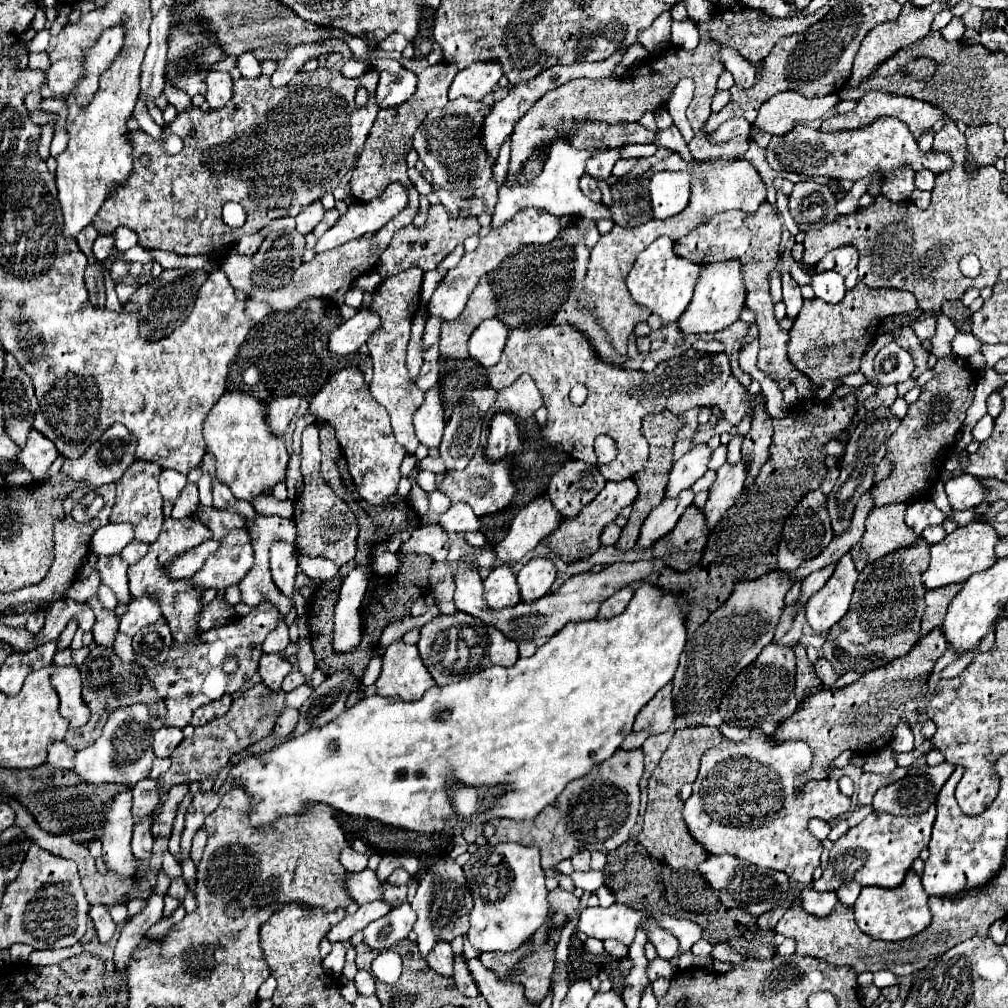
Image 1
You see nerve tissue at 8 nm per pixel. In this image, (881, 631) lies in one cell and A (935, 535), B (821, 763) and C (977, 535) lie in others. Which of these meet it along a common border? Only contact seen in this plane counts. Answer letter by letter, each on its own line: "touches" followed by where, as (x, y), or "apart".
A: touches (925, 539)
B: touches (895, 657)
C: touches (925, 568)

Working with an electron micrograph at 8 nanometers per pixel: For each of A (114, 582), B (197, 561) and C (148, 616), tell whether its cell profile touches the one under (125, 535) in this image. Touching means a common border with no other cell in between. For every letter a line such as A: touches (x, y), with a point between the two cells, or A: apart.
A: touches (108, 554)
B: apart
C: apart

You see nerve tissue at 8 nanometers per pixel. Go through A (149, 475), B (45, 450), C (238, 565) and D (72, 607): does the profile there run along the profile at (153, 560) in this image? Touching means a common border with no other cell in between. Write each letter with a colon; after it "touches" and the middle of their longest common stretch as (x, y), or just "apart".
A: touches (159, 533)
B: apart
C: touches (195, 584)
D: apart

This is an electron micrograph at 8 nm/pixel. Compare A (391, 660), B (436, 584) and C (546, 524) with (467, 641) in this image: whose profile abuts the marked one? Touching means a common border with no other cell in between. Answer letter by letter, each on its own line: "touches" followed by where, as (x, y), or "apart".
A: touches (424, 665)
B: touches (448, 614)
C: apart

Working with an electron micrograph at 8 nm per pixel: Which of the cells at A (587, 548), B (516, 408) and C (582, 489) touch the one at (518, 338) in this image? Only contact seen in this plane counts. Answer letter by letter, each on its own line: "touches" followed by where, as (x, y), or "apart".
A: touches (618, 481)
B: touches (534, 383)
C: touches (590, 465)

